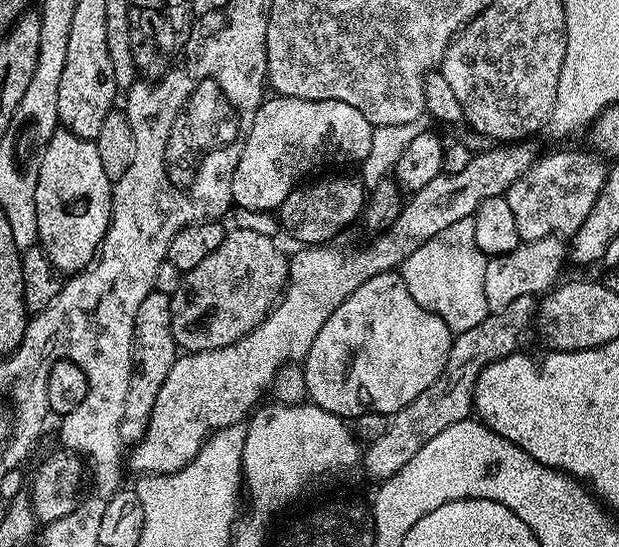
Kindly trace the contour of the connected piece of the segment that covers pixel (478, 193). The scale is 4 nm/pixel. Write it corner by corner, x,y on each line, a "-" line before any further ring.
516,141
508,143
506,145
492,145
487,152
481,152
479,154
472,154
469,165
465,165
465,169
461,169
461,173
453,173
448,175
446,173
433,177
433,181
428,181
422,189
417,189
413,194
402,204
400,209
400,215
395,221
393,221
390,228
386,231
380,231
374,236
375,239
368,247
359,247
356,251
347,251
351,249
344,249
339,245
318,245
318,246
304,246
303,251
299,251
294,256
293,254
289,259
289,274
287,276
287,286
285,288
285,294
280,298
279,302
271,308
271,312
263,318
242,339
237,340
235,343
229,344
227,347
222,347
216,351
193,351
190,353
183,353
178,356
173,365
173,369
169,369
169,377
165,377
165,385
161,385
161,393
157,393
157,405
153,405
153,413
151,414
151,424
149,425
145,437
140,443
134,444
129,451
129,467
135,471
143,471
139,473
150,473
152,475
173,475
178,473
182,467
187,467
189,461
193,461
197,457
197,453
203,449
204,443
208,442
209,436
212,433
218,433
223,427
234,427
242,424
244,420
248,418
256,410
259,398
263,394
272,390
272,383
275,380
275,375
278,374
280,368
285,367
287,364
294,364
296,361
302,360
304,355
309,353
309,349
313,345
313,341
317,337
317,333
321,333
321,325
325,325
325,321
329,321
329,317
337,309
337,305
341,305
345,300
349,298
352,293
365,281
369,281
369,277
377,277
381,273
386,271
394,271
402,268
403,262
413,254
417,248
429,241
433,237
437,237
437,233
441,233
445,229
449,229
449,225
457,225
457,221
462,219
469,219
474,216
476,209
481,205
481,201
489,201
489,197
497,197
498,195
506,196
507,191
513,185
513,181
517,181
517,177
521,177
530,169
537,158
537,152
531,141

